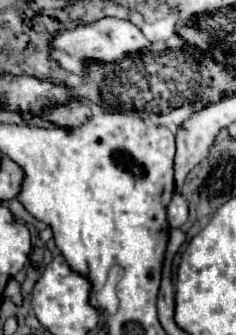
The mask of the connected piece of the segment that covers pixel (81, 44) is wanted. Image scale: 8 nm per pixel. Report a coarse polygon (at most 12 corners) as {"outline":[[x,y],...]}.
{"outline":[[102,17],[52,37],[50,59],[82,75],[150,41],[128,19]]}

